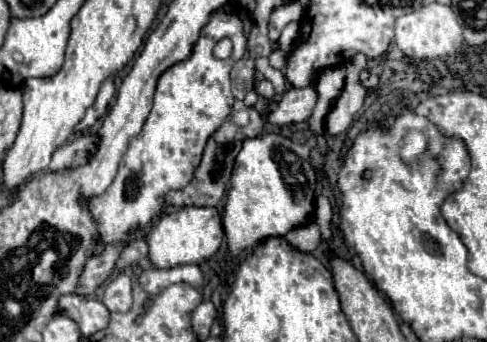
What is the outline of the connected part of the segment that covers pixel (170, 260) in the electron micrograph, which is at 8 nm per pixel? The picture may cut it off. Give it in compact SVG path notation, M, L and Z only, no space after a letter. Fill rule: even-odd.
M182 207L160 219L148 237L148 259L158 269L168 269L186 263L202 263L212 257L222 243L222 221L215 207Z

